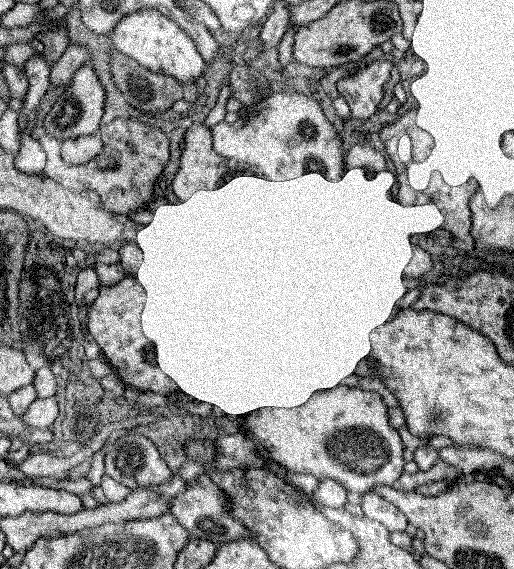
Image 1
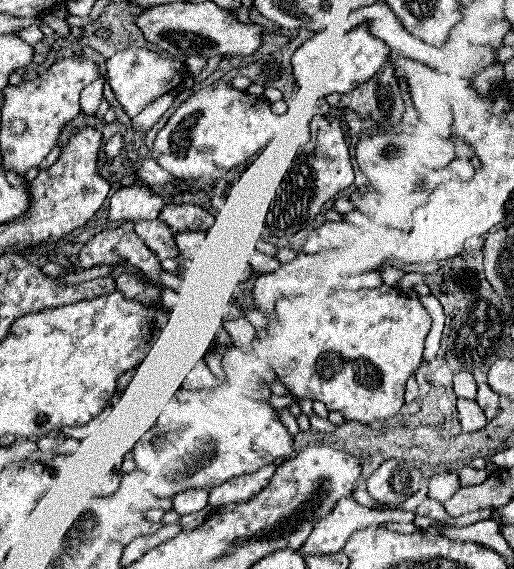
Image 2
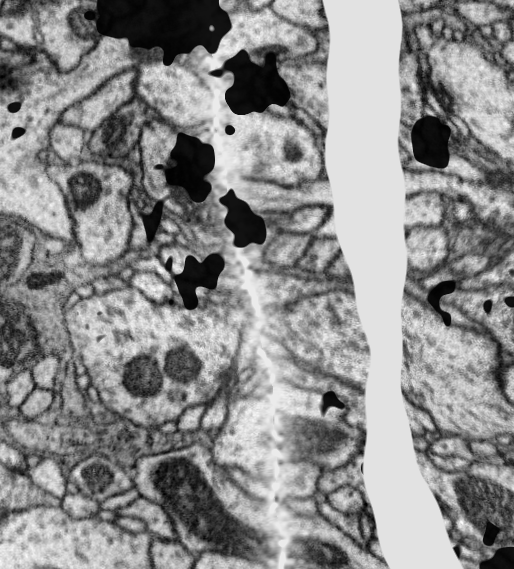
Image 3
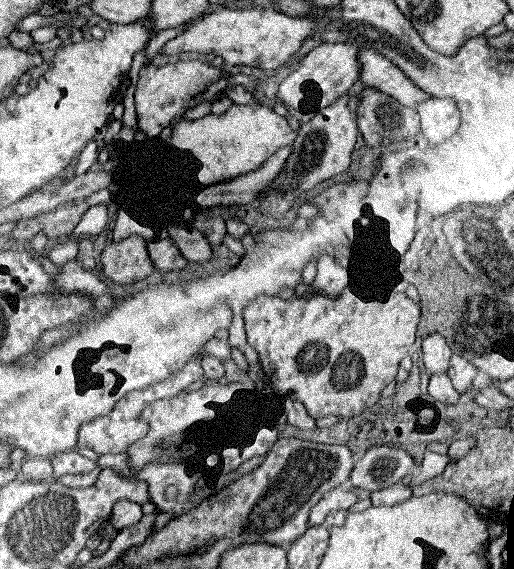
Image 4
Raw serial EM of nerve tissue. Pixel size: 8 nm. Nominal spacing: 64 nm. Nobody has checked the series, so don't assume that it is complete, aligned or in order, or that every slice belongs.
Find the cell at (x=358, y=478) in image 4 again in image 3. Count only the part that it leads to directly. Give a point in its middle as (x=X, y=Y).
(x=100, y=480)

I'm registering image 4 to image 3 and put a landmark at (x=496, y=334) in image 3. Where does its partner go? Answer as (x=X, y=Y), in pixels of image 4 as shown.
(x=29, y=340)

